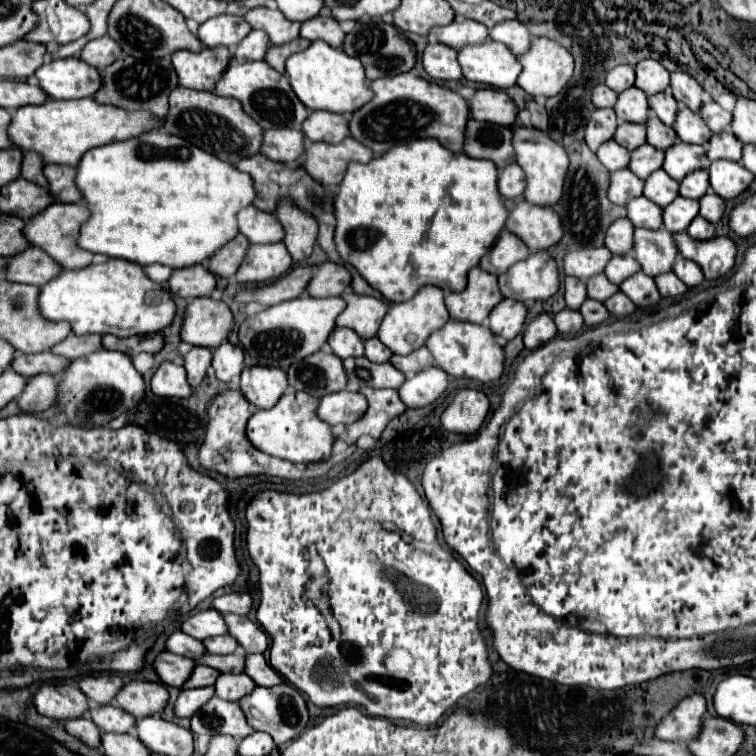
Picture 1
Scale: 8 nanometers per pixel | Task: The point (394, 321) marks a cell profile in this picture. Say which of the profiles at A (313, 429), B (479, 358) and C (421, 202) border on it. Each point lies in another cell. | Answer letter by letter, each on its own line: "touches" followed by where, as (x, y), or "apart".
A: apart
B: touches (435, 330)
C: touches (417, 291)

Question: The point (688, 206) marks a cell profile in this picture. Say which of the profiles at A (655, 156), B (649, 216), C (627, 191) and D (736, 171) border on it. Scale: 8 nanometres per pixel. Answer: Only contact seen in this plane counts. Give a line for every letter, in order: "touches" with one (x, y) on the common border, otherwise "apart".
A: apart
B: touches (662, 218)
C: apart
D: apart

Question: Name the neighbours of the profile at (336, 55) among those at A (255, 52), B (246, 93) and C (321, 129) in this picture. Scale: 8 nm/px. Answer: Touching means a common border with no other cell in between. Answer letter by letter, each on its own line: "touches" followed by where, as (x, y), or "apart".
A: apart
B: touches (295, 93)
C: touches (330, 111)

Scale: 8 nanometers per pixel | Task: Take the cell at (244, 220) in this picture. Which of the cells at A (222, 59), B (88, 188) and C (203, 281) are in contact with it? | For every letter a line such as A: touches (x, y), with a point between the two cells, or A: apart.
A: apart
B: touches (236, 215)
C: apart

